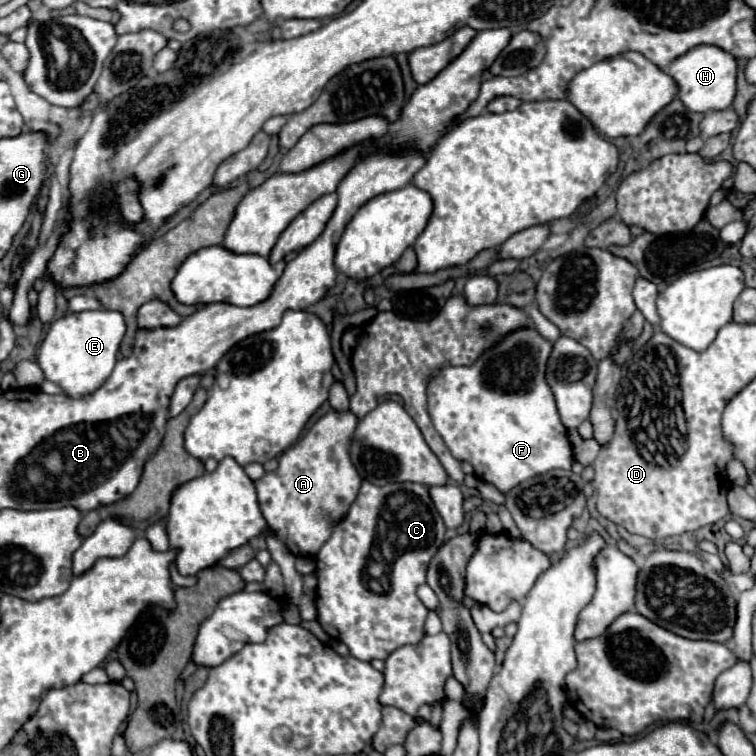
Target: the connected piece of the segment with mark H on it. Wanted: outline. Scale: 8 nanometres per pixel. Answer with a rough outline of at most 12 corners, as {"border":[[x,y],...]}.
{"border":[[700,44],[668,74],[688,110],[730,108],[738,62]]}

